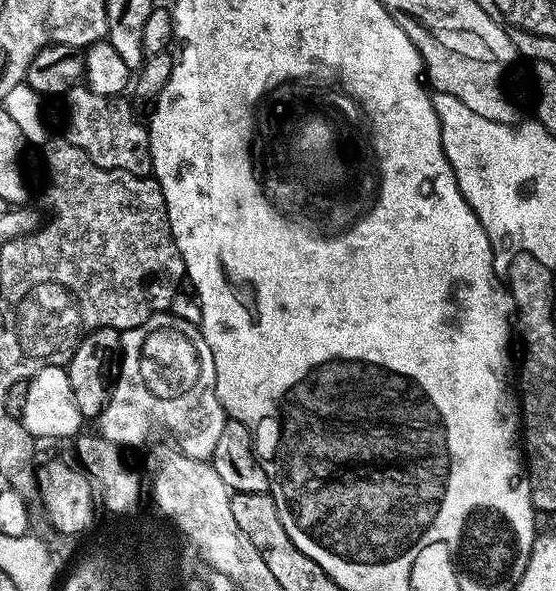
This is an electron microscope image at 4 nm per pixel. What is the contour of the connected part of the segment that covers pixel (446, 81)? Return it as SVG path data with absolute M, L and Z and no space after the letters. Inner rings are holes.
M407 17L397 18L401 29L405 29L405 33L413 41L419 54L423 56L426 82L436 92L449 93L449 97L457 97L457 101L461 101L461 105L469 105L469 109L473 109L473 113L479 114L480 117L489 117L489 121L508 125L520 122L521 115L513 115L516 104L513 101L503 101L504 97L501 97L501 89L505 86L505 76L502 75L501 69L506 69L507 72L512 70L512 62L517 59L516 51L509 51L509 47L491 47L491 43L487 43L485 31L481 31L481 27L479 27L479 31L463 29L463 27L455 27L453 31L449 31L449 29L419 29Z

